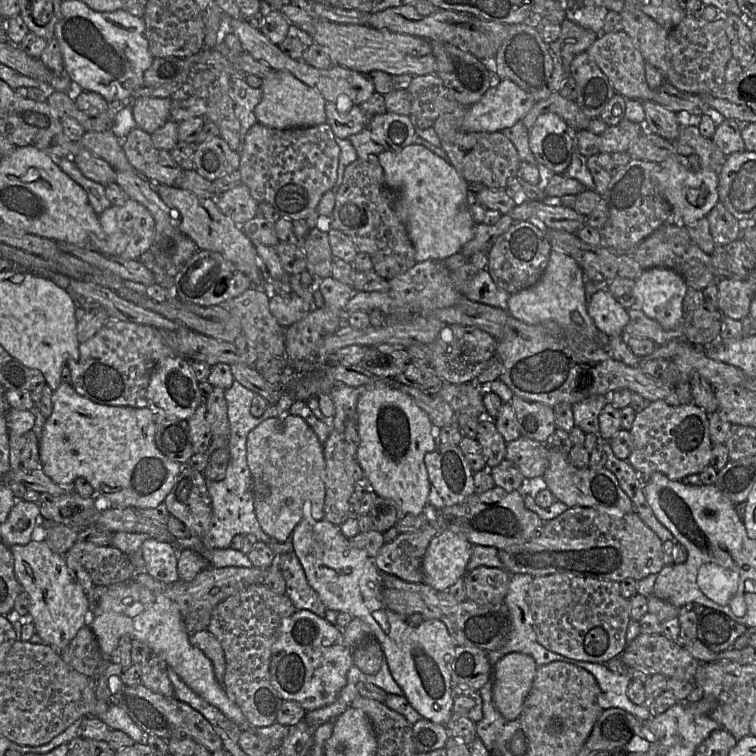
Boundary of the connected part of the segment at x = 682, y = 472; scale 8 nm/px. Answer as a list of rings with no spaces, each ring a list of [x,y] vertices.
[[[662,401],[649,402],[642,411],[636,413],[629,433],[632,450],[627,462],[640,476],[646,478],[653,473],[661,473],[670,480],[681,481],[686,476],[698,475],[709,465],[713,444],[708,414],[692,402],[680,406],[671,406]]]

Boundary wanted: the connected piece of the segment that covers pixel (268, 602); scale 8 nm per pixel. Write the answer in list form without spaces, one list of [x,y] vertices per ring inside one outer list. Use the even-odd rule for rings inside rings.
[[[256,584],[229,596],[212,612],[207,631],[218,639],[225,653],[223,686],[253,728],[277,722],[283,700],[272,685],[269,660],[274,643],[295,611],[286,594],[279,595],[264,584]]]

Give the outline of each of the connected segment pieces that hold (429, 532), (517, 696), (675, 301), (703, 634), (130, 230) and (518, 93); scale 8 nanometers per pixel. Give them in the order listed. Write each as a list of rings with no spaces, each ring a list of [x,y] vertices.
[[[429,516],[429,523],[412,533],[398,533],[396,538],[386,542],[374,558],[374,563],[382,574],[396,576],[411,583],[423,583],[422,559],[431,540],[439,534],[441,528],[437,520]]]
[[[519,652],[504,655],[494,666],[493,701],[506,720],[520,717],[537,669],[533,657]]]
[[[654,267],[643,270],[634,281],[632,295],[635,307],[665,330],[672,330],[679,328],[684,319],[682,303],[687,288],[683,278],[673,270]]]
[[[706,607],[697,614],[697,639],[715,653],[734,648],[737,638],[747,627],[731,619],[727,614]]]
[[[129,198],[123,205],[111,206],[98,216],[104,238],[90,235],[86,241],[110,255],[126,260],[138,260],[151,248],[155,236],[155,220],[146,207]]]
[[[500,80],[467,108],[460,128],[465,132],[499,132],[521,120],[534,104],[533,98],[510,80]]]

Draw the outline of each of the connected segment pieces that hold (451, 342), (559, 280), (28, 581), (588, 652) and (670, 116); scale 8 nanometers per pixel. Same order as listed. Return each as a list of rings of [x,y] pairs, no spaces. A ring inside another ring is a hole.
[[[446,325],[429,345],[430,366],[443,383],[462,384],[475,380],[495,352],[496,339],[485,331],[470,326]]]
[[[552,250],[540,280],[530,288],[512,294],[508,300],[507,312],[510,316],[531,325],[554,322],[597,343],[598,329],[587,311],[585,284],[584,272],[577,262],[562,252]]]
[[[45,540],[30,541],[26,545],[12,545],[14,573],[29,597],[29,615],[33,618],[36,634],[44,644],[59,653],[65,649],[78,631],[88,625],[91,606],[87,593],[75,582],[62,555],[52,551]]]
[[[566,574],[537,576],[529,587],[527,603],[538,642],[552,652],[605,664],[627,646],[630,603],[622,597],[619,582]]]
[[[650,100],[641,102],[645,111],[645,130],[668,141],[675,141],[681,130],[678,114]]]

